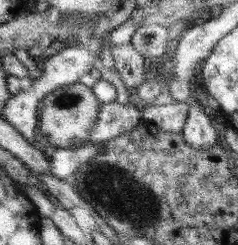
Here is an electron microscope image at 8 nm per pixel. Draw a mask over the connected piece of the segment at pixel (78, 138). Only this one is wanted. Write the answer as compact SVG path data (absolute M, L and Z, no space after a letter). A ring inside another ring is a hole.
M79 82L57 87L50 94L44 95L41 99L42 107L37 115L37 133L42 135L45 143L52 145L55 149L61 147L80 147L87 143L90 136L90 129L96 122L99 102L87 88Z

